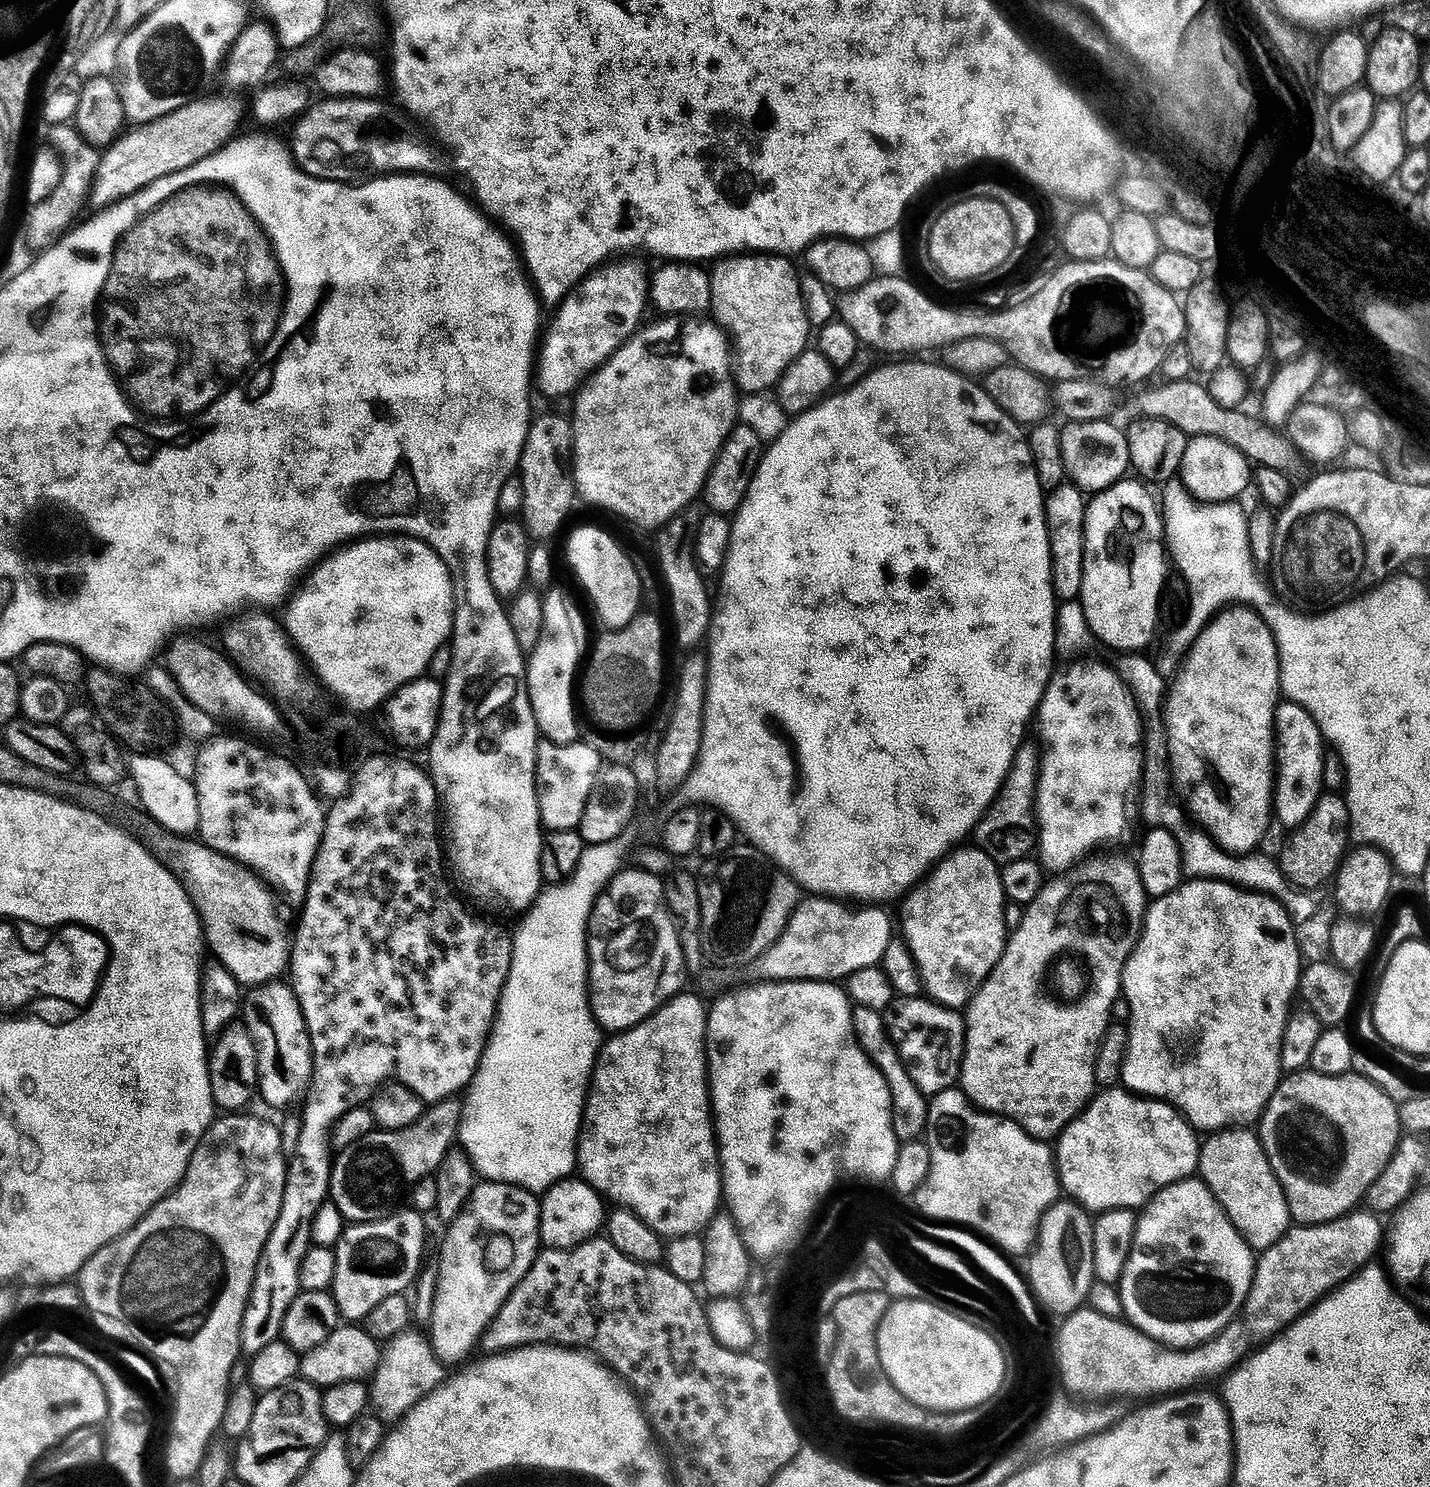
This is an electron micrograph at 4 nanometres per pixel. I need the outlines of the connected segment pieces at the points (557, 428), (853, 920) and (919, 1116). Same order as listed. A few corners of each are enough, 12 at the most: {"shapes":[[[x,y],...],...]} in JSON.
{"shapes":[[[532,421],[518,477],[522,523],[544,540],[578,500],[572,422]],[[804,898],[754,965],[844,982],[894,940],[880,906]],[[856,1008],[856,1042],[892,1095],[897,1140],[919,1139],[929,1097],[914,1086],[884,1017]]]}

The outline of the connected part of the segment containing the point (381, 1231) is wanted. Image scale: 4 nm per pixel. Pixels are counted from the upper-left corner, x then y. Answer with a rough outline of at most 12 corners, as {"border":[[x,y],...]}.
{"border":[[424,1220],[345,1227],[330,1289],[345,1321],[409,1291]]}

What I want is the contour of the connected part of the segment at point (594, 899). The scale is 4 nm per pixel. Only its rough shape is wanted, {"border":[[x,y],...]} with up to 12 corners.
{"border":[[585,847],[514,932],[458,1137],[485,1181],[577,1171],[602,1029]]}

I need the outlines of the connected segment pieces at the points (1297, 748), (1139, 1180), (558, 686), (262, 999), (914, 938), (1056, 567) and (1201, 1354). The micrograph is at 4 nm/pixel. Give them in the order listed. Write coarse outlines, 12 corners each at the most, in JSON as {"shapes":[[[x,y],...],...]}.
{"shapes":[[[1302,707],[1274,723],[1274,816],[1295,830],[1320,801],[1326,741]],[[1104,1090],[1060,1133],[1061,1189],[1099,1214],[1195,1177],[1197,1129]],[[563,590],[543,597],[544,633],[526,660],[541,737],[575,744],[586,656]],[[256,986],[242,1020],[256,1043],[258,1096],[299,1105],[312,1043],[295,992]],[[945,856],[903,897],[923,991],[963,1009],[1004,952],[995,864]],[[1071,482],[1047,493],[1052,588],[1079,601],[1089,497]],[[1371,1210],[1293,1227],[1259,1253],[1244,1309],[1165,1350],[1090,1306],[1063,1317],[1072,1388],[1148,1398],[1222,1376],[1373,1263]]]}

